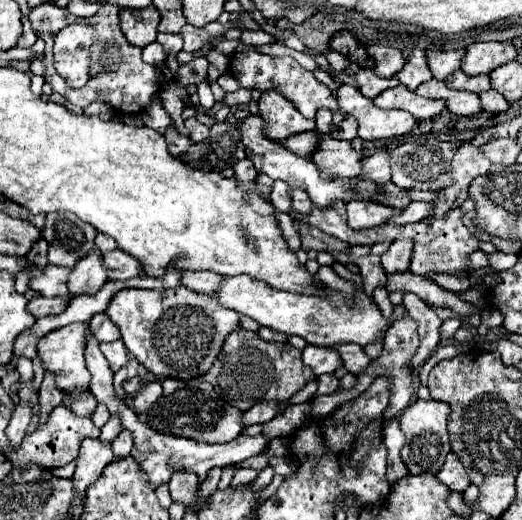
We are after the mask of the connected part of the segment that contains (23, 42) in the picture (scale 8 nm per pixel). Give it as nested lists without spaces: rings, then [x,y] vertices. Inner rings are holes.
[[[22,17],[21,21],[23,23],[23,34],[21,34],[21,38],[19,38],[19,42],[17,42],[17,46],[21,46],[21,48],[31,48],[33,44],[35,44],[35,40],[37,40],[37,36],[35,36],[35,32],[31,30],[31,24],[29,24],[27,17]]]

